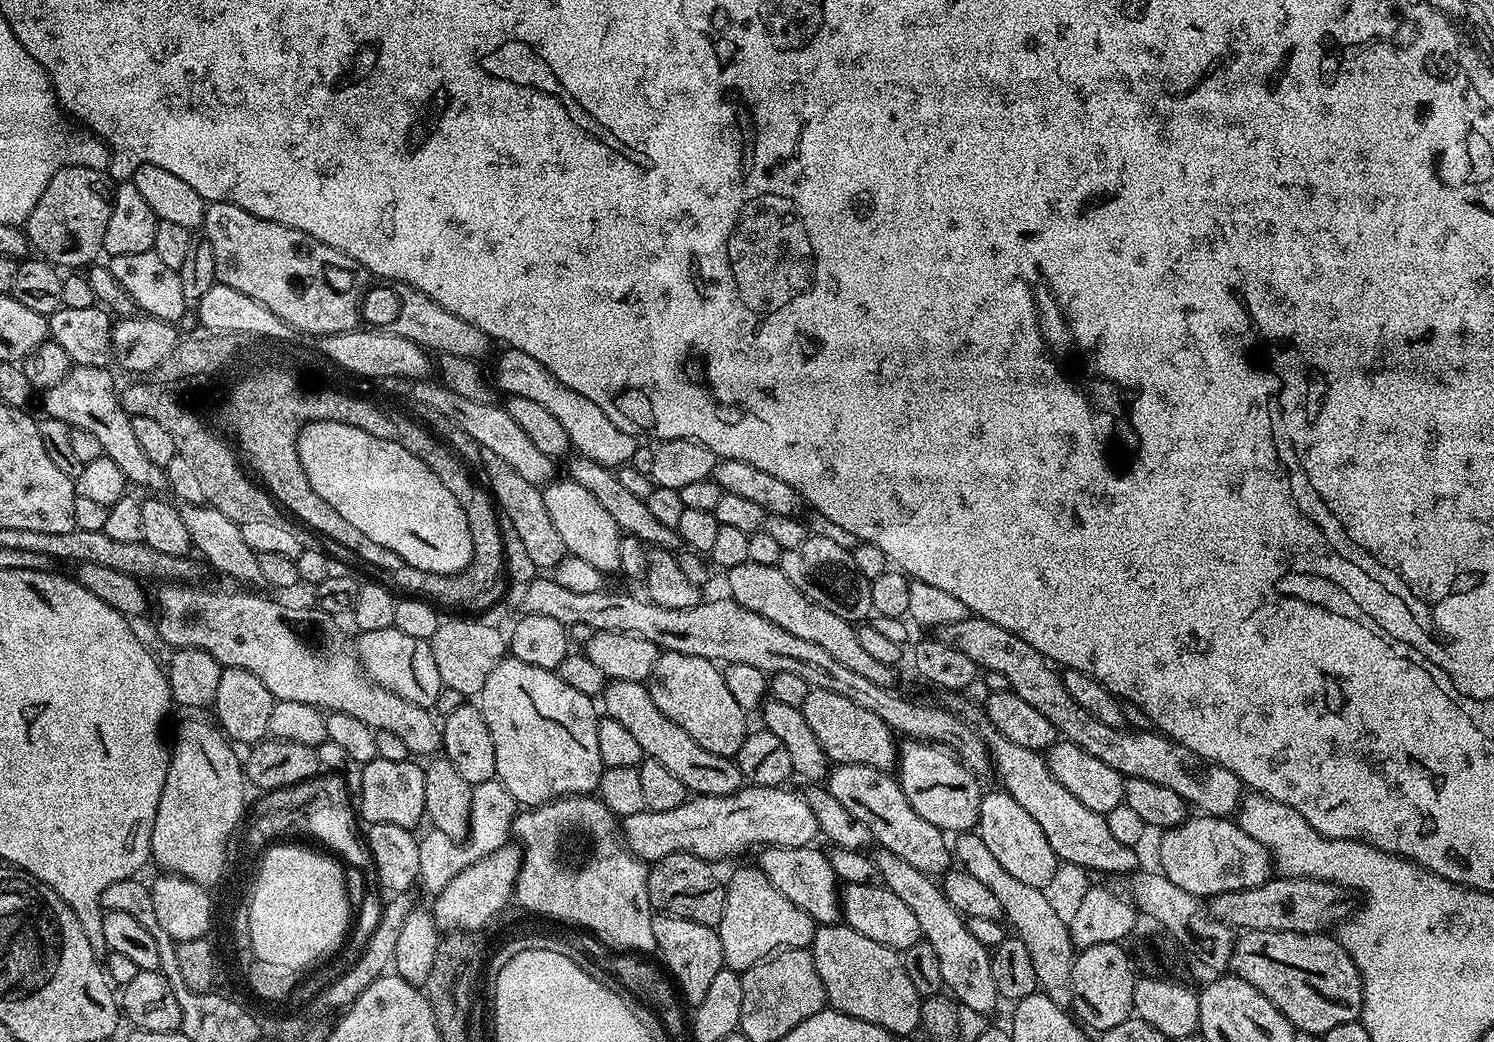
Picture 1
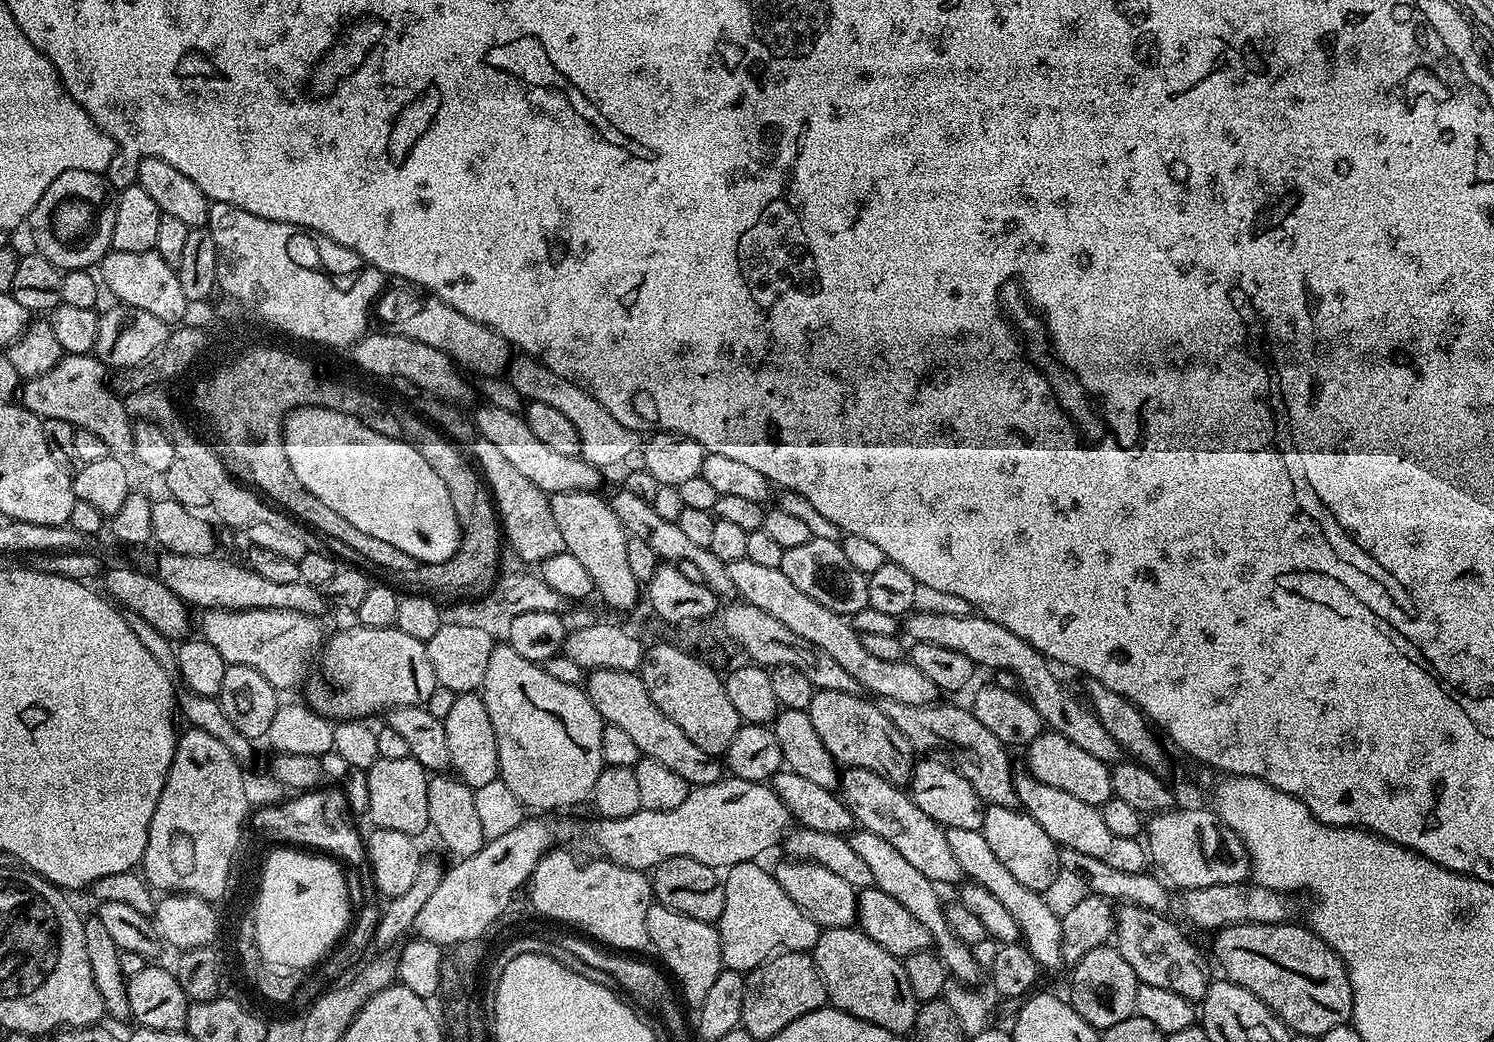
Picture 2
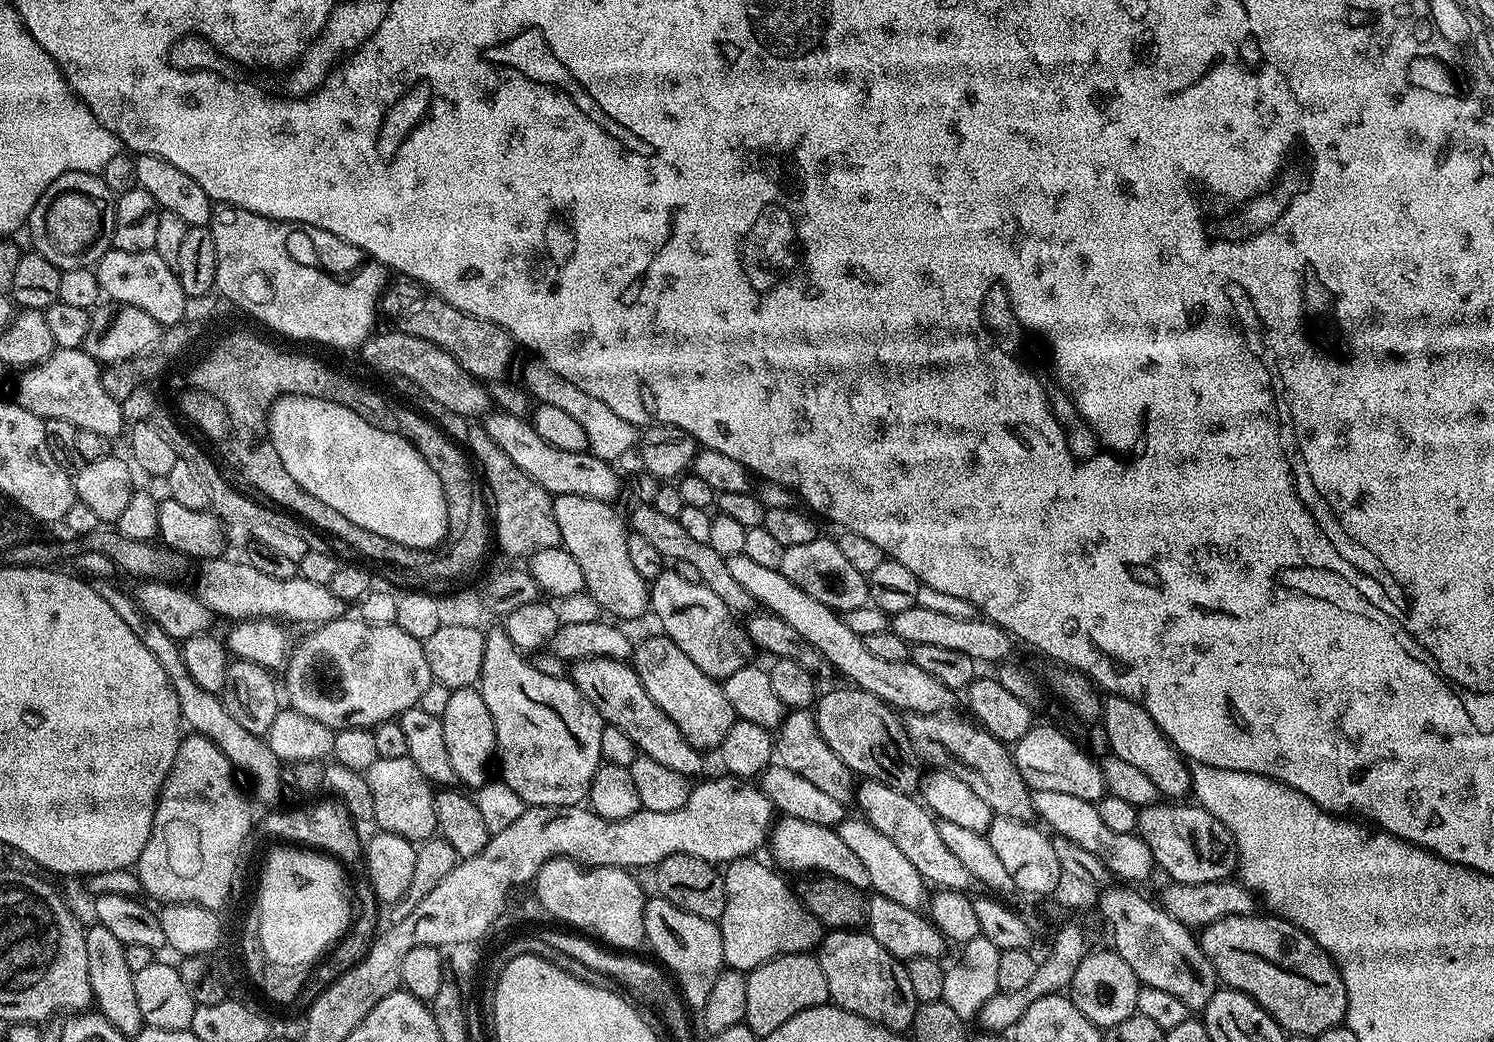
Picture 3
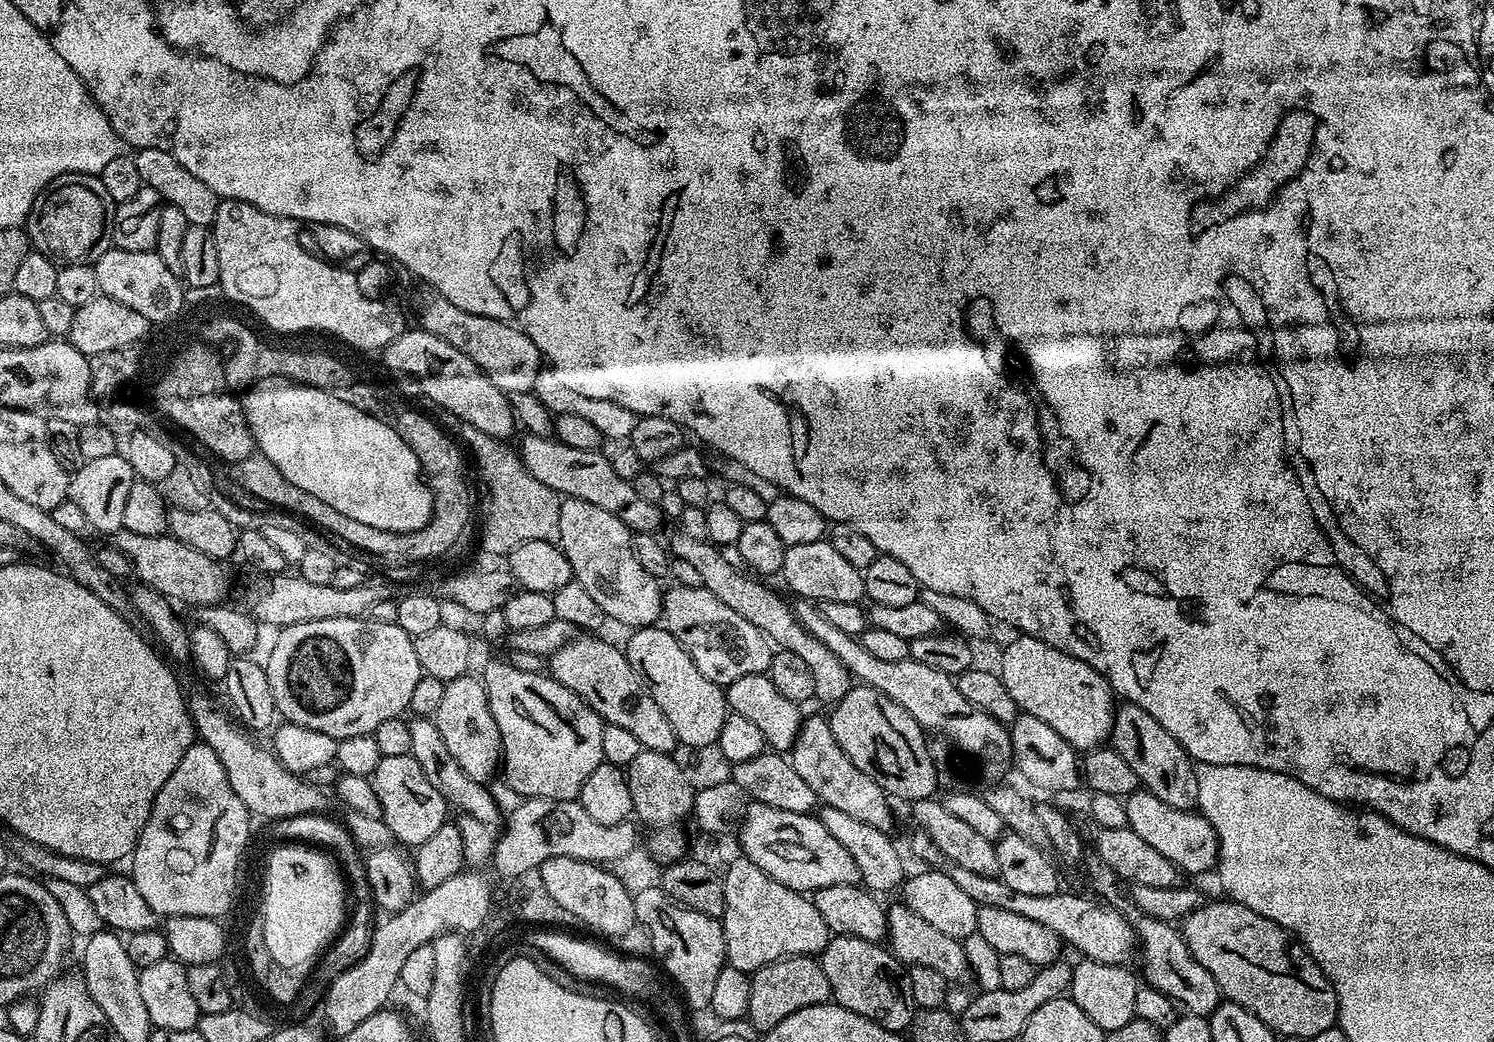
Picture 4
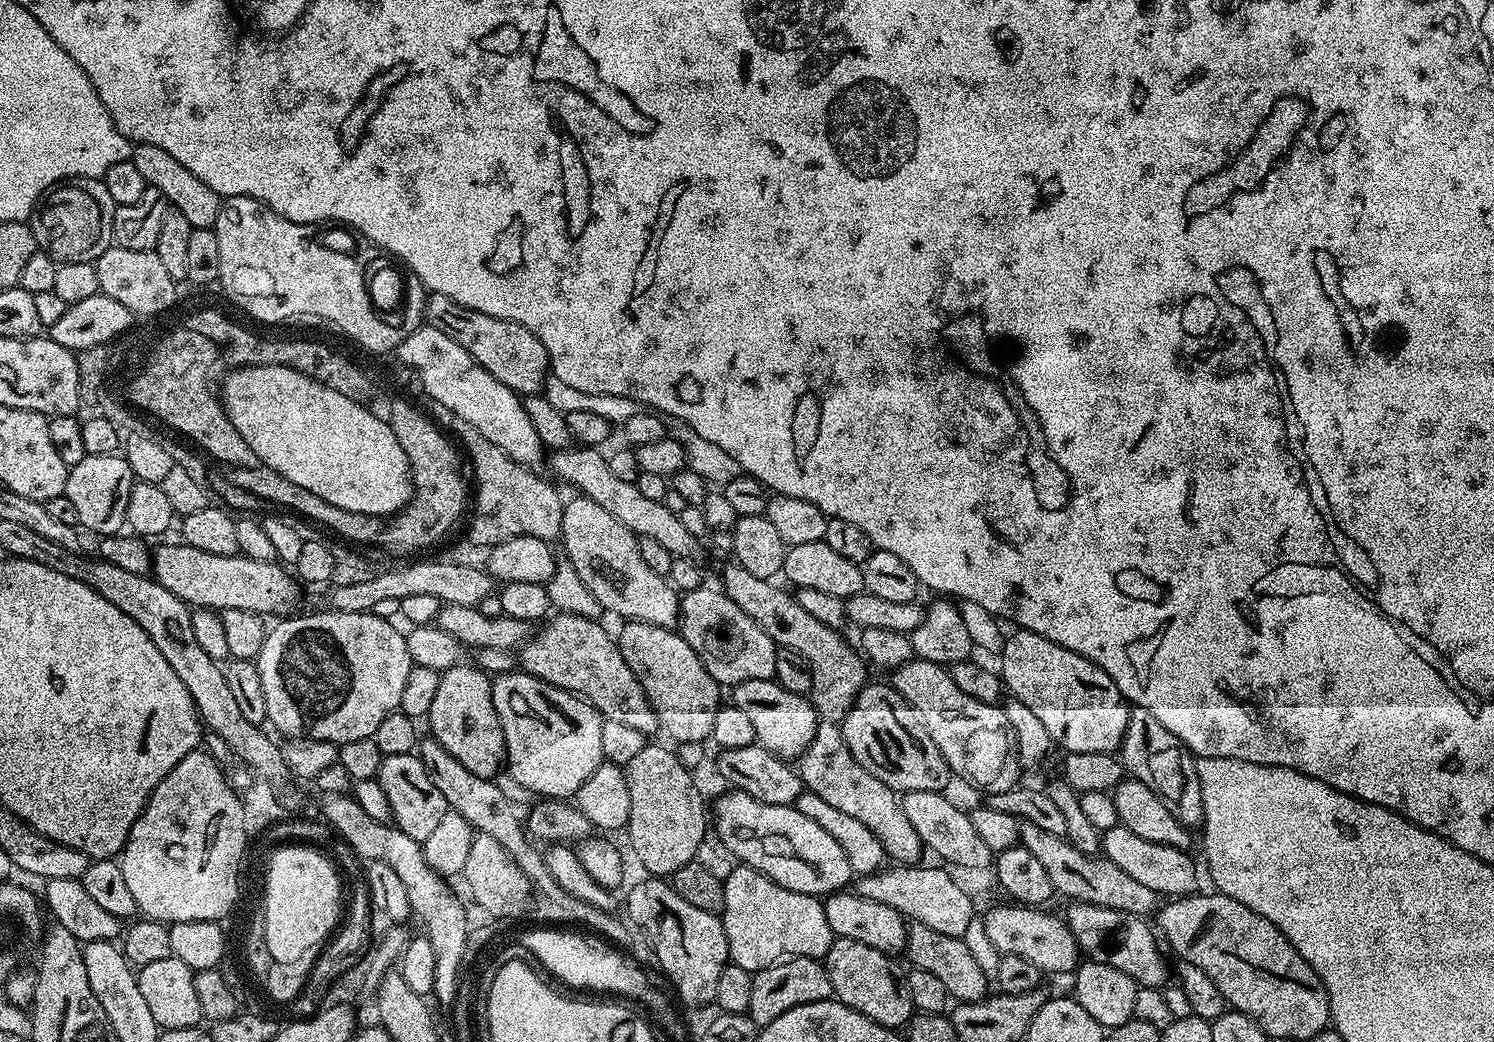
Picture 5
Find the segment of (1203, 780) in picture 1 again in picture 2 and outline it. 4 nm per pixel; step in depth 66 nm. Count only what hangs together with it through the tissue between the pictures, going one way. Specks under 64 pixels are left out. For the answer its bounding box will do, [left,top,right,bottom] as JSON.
[902,611,1122,766]

